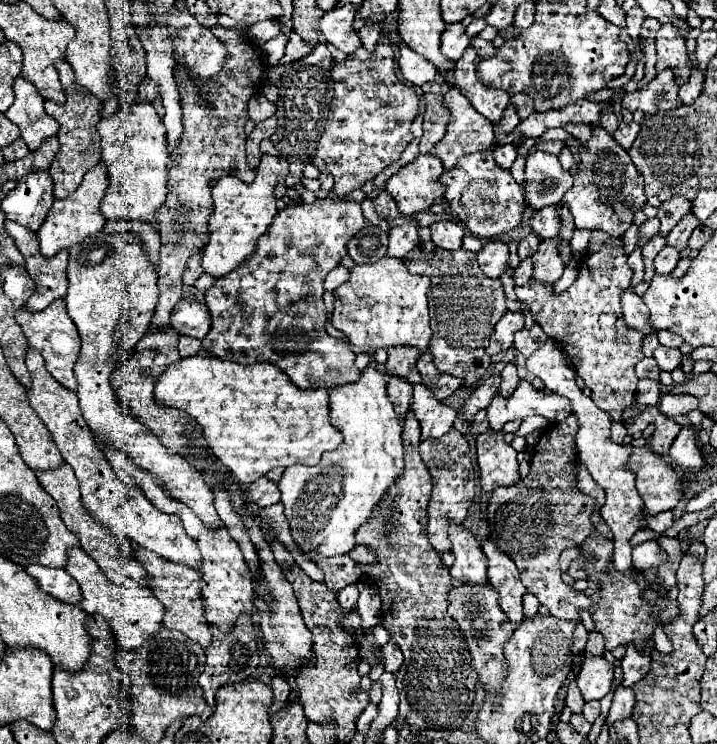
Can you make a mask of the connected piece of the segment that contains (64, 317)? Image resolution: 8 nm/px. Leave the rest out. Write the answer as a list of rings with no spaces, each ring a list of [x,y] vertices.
[[[54,300],[48,308],[40,310],[40,312],[28,312],[26,308],[20,308],[16,312],[16,322],[22,326],[24,336],[28,340],[28,346],[36,348],[46,362],[46,370],[68,390],[76,392],[76,378],[74,378],[74,364],[78,360],[78,352],[80,352],[80,336],[78,330],[74,326],[74,322],[70,320],[68,312],[66,312],[66,304],[64,300]]]

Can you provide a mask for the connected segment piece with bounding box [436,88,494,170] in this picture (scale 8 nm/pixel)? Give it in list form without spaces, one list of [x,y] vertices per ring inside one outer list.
[[[450,88],[450,92],[444,96],[444,106],[450,110],[450,120],[448,120],[446,136],[436,144],[436,156],[442,160],[444,168],[450,170],[460,156],[472,154],[472,152],[484,152],[492,148],[494,130],[492,130],[492,124],[488,124],[488,120],[472,108],[468,98],[458,88]]]

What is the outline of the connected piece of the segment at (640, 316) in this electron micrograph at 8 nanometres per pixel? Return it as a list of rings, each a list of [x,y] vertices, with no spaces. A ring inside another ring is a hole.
[[[628,288],[622,296],[622,316],[630,328],[640,330],[642,334],[654,332],[652,328],[648,328],[648,308],[632,288]]]

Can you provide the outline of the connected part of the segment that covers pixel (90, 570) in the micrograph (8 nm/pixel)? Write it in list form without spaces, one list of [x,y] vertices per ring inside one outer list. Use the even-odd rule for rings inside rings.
[[[70,548],[68,550],[68,566],[64,568],[72,578],[76,578],[76,582],[80,584],[82,590],[82,602],[80,608],[86,614],[100,614],[106,618],[106,622],[110,624],[112,633],[116,636],[116,644],[123,650],[131,650],[138,648],[148,636],[152,636],[160,624],[162,624],[162,616],[164,616],[164,606],[160,604],[160,600],[156,600],[152,596],[152,590],[146,584],[136,584],[134,580],[126,580],[122,586],[110,582],[98,568],[98,564],[82,552],[82,548]]]

